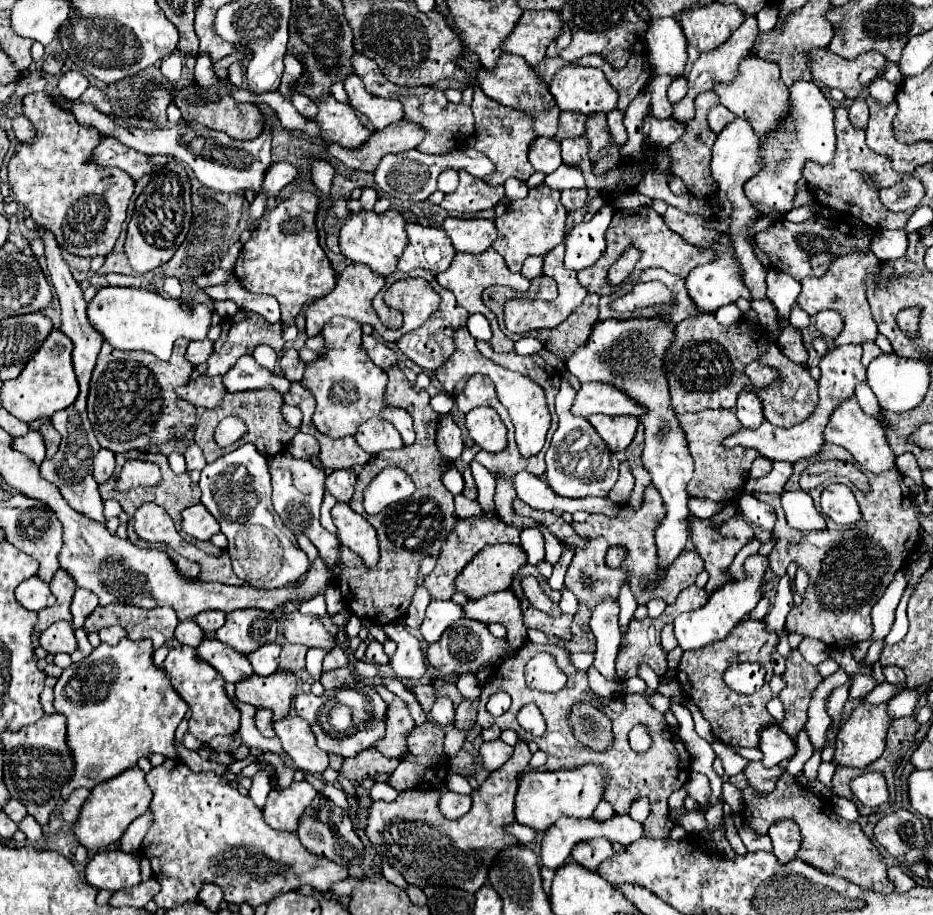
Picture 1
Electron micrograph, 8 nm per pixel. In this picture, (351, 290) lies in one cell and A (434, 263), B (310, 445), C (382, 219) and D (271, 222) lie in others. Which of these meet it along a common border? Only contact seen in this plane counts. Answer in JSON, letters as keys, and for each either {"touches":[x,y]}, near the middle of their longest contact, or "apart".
{"A":"apart","B":"apart","C":{"touches":[369,267]},"D":{"touches":[330,291]}}

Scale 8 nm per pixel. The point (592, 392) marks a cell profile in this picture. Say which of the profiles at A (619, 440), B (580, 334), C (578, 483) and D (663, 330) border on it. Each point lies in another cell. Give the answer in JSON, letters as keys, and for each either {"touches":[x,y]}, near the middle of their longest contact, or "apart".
{"A":{"touches":[612,415]},"B":"apart","C":{"touches":[572,405]},"D":{"touches":[623,391]}}

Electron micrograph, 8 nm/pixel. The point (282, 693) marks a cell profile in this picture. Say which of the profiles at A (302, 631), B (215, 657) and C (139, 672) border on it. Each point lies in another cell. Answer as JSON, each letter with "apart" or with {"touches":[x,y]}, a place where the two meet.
{"A":"apart","B":{"touches":[244,678]},"C":"apart"}

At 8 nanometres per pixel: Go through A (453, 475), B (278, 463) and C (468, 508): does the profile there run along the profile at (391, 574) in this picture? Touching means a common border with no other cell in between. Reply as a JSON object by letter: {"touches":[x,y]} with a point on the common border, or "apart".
{"A":{"touches":[442,481]},"B":{"touches":[337,556]},"C":{"touches":[454,508]}}

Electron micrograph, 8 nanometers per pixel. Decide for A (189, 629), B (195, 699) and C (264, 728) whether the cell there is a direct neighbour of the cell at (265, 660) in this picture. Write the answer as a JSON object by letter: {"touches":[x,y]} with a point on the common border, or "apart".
{"A":"apart","B":"apart","C":"apart"}

